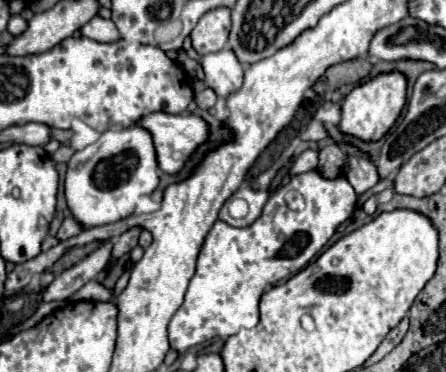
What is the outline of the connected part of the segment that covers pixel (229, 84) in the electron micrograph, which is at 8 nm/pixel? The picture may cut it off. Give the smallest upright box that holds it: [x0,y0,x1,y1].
[202,47,242,97]

